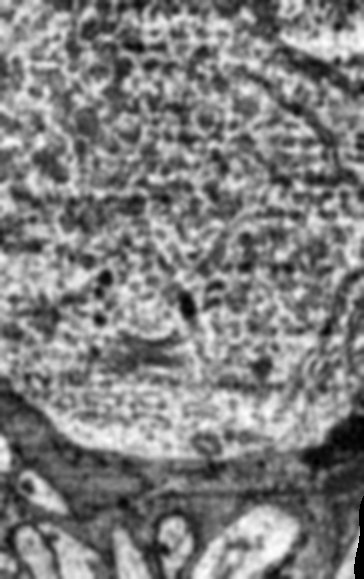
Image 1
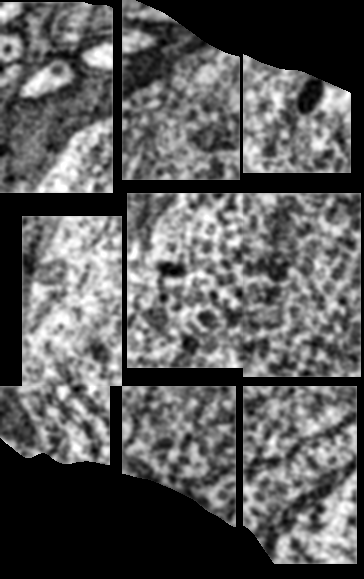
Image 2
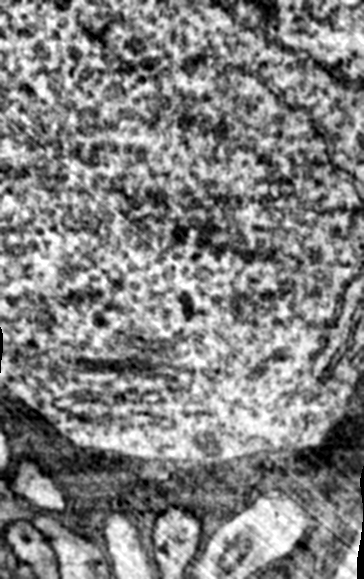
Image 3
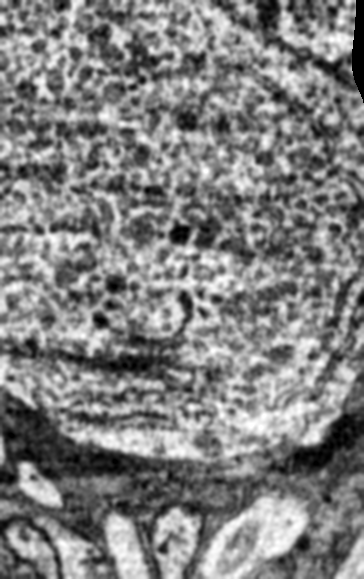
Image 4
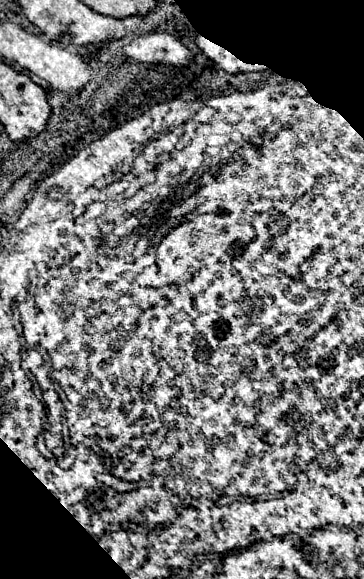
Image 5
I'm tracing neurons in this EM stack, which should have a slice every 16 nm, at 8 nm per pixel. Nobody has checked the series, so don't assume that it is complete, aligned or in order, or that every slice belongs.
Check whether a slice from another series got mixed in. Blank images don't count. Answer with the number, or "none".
none

